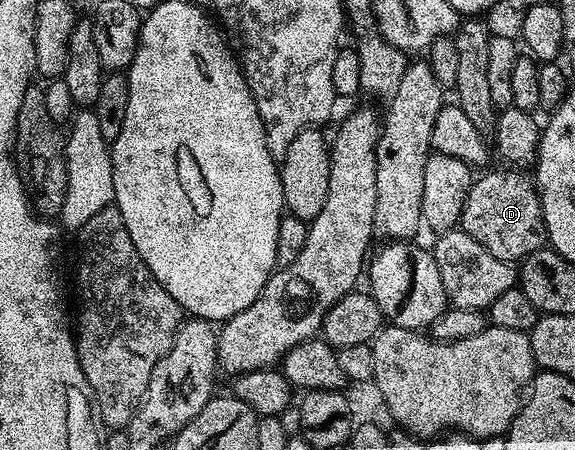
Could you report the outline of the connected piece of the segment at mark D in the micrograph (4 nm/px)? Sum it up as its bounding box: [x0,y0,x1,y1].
[459,171,547,262]

